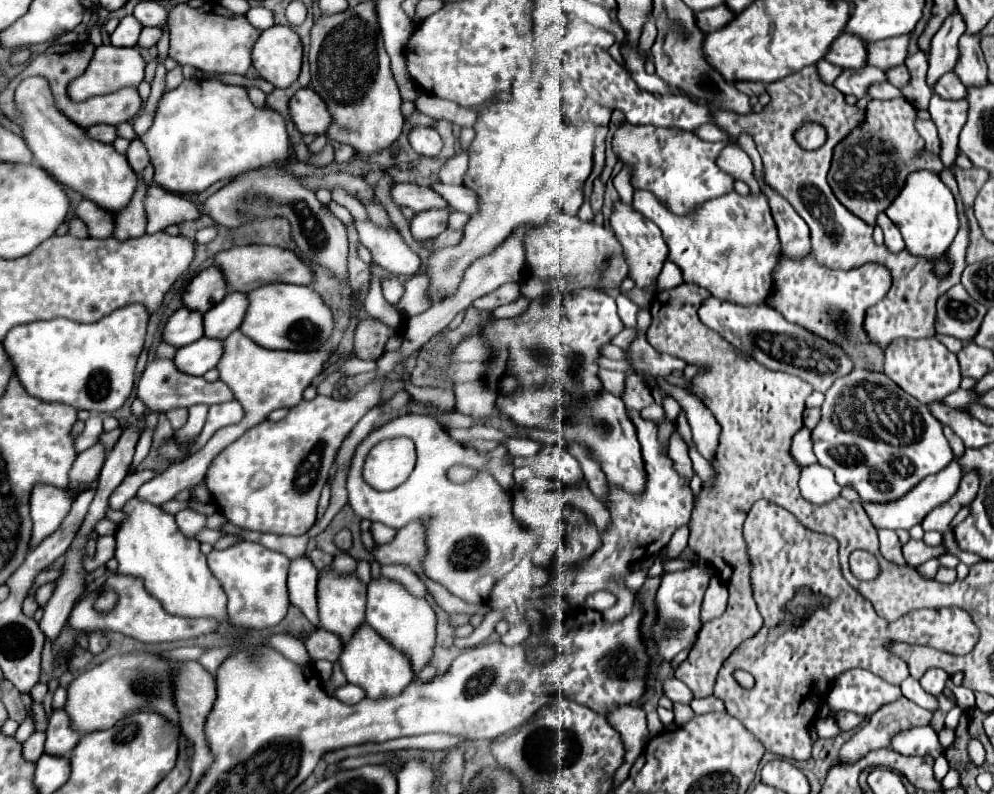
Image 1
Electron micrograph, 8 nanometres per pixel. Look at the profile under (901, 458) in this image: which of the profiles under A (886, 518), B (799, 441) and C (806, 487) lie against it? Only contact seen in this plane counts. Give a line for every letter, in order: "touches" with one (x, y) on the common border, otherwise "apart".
A: touches (910, 490)
B: touches (812, 448)
C: touches (832, 471)

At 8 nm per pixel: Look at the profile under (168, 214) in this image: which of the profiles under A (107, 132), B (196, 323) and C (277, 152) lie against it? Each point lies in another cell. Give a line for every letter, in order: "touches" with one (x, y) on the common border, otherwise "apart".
A: apart
B: apart
C: touches (171, 191)

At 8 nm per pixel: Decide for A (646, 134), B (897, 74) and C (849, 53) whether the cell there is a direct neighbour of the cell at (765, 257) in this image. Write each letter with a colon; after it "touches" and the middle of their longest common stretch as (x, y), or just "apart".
A: touches (671, 209)
B: apart
C: apart

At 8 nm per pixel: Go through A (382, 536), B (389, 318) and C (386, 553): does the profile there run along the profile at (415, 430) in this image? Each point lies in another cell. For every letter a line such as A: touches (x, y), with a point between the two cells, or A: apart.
A: touches (385, 525)
B: apart
C: touches (426, 548)

